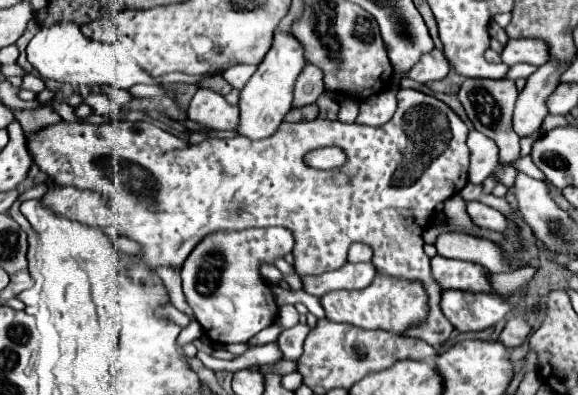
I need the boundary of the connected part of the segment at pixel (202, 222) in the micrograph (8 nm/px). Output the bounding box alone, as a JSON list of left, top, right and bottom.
[26,89,468,345]

